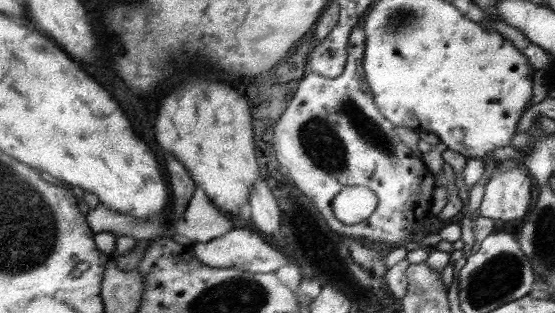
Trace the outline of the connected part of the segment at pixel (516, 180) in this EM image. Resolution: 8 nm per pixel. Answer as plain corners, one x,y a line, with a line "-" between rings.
519,163
509,170
494,172
493,177
485,185
485,193
481,201
479,213
503,222
523,223
530,212
532,185
535,183
524,165

